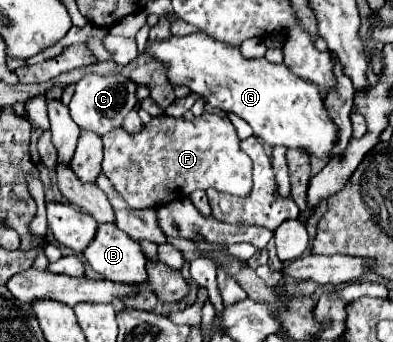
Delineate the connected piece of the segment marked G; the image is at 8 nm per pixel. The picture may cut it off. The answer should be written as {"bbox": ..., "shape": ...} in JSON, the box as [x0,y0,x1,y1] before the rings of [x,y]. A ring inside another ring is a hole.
{"bbox":[145,32,337,156],"shape":[[[193,32],[185,36],[169,36],[167,40],[149,40],[145,54],[167,66],[167,78],[173,86],[187,86],[191,92],[207,98],[213,108],[233,112],[243,118],[255,132],[271,146],[283,144],[287,148],[305,148],[311,156],[327,156],[337,140],[337,126],[329,120],[321,92],[315,84],[295,76],[285,64],[271,64],[265,58],[245,58],[239,46],[231,46],[215,40],[205,32]]]}

